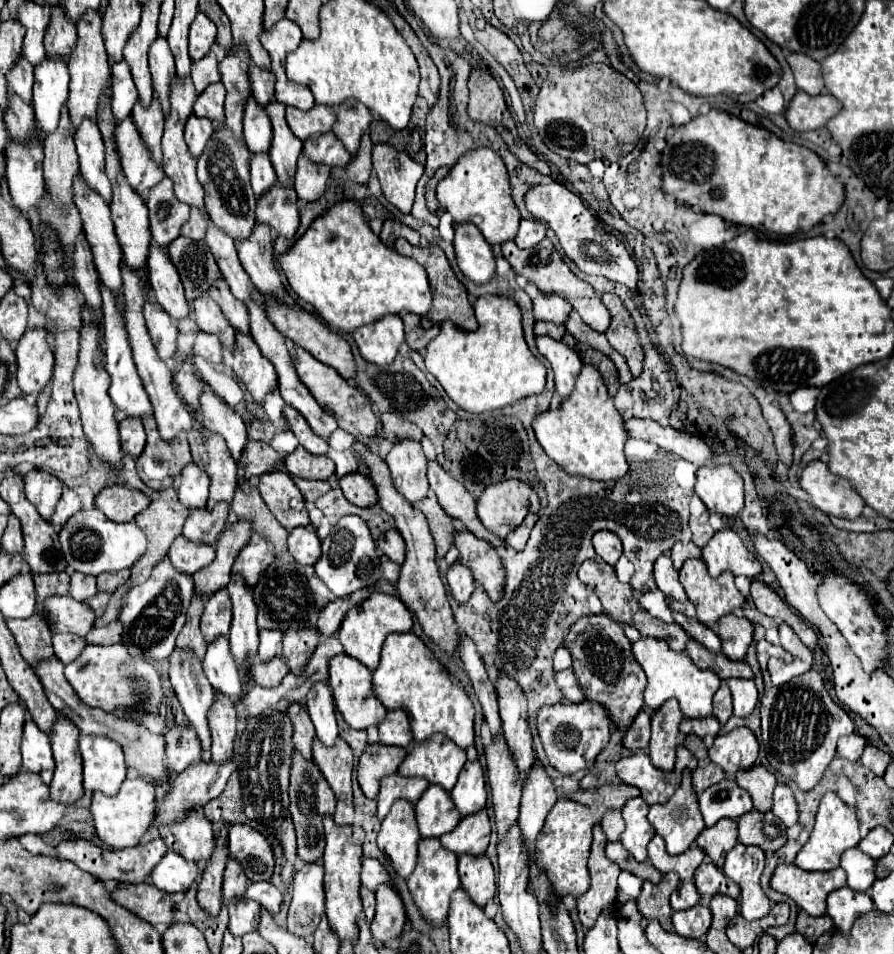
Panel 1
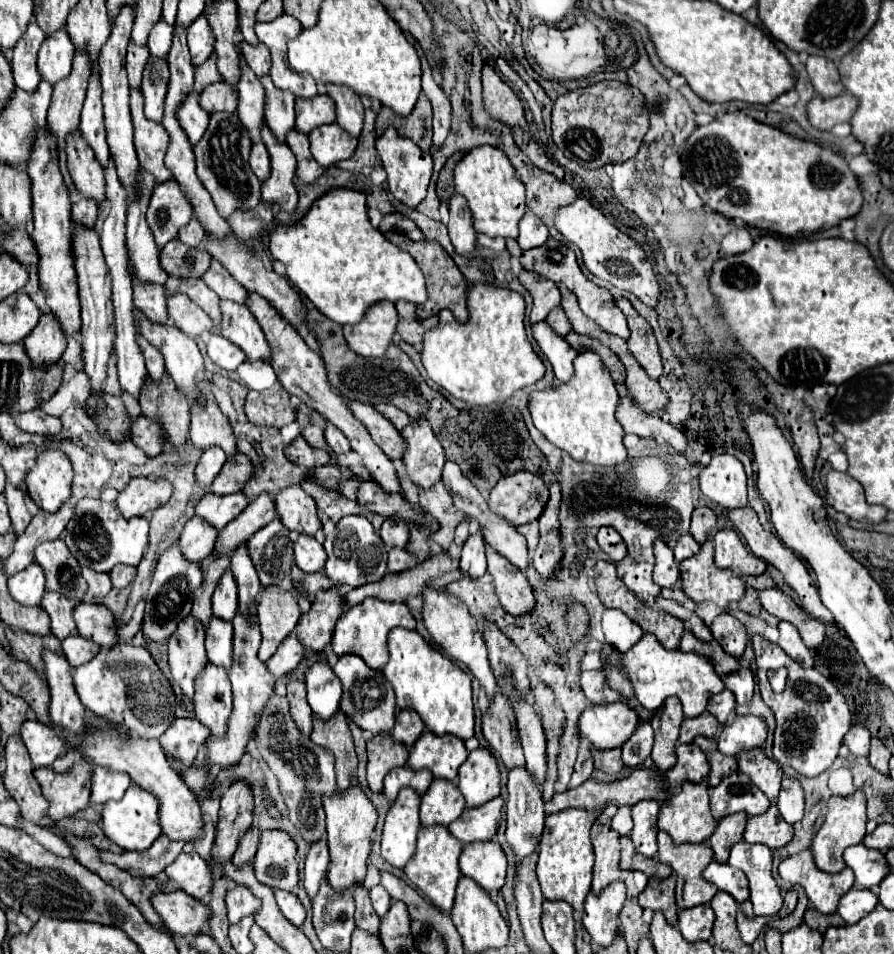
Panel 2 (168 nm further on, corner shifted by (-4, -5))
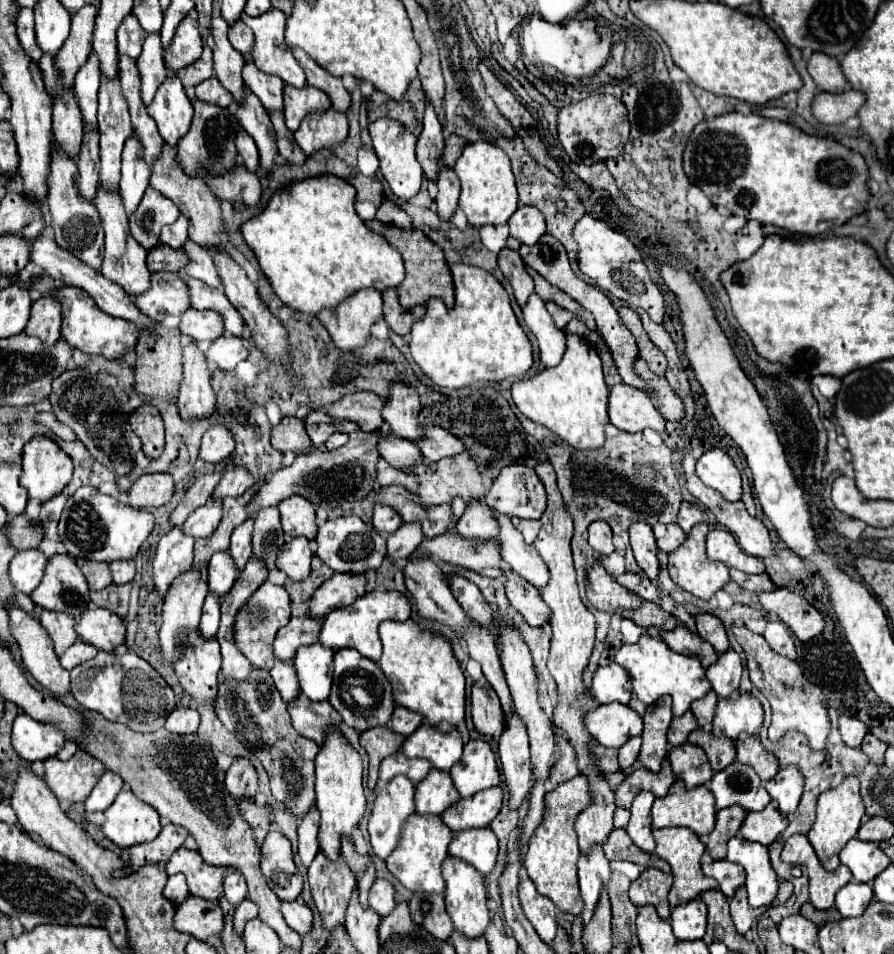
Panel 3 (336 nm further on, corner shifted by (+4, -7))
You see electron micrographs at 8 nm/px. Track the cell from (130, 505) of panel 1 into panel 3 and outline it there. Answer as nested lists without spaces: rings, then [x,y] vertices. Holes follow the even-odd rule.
[[[143,474],[127,492],[127,504],[133,508],[159,508],[173,496],[173,478],[169,474]]]

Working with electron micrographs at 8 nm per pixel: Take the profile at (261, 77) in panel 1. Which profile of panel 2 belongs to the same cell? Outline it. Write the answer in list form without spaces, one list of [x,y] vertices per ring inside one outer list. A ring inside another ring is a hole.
[[[241,42],[241,50],[243,50],[243,56],[249,64],[249,68],[257,74],[257,76],[265,76],[271,68],[271,58],[269,58],[269,50],[265,44],[247,44],[247,42]]]

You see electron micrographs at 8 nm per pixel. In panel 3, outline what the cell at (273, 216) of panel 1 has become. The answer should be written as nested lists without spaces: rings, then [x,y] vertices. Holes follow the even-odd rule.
[[[247,90],[247,102],[237,108],[237,118],[243,130],[255,140],[261,154],[261,168],[265,174],[271,174],[277,158],[277,138],[273,124],[269,120],[267,110],[263,110],[261,102]]]

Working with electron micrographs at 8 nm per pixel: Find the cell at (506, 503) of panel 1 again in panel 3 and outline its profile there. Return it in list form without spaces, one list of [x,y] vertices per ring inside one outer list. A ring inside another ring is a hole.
[[[507,466],[495,478],[485,502],[491,510],[517,518],[541,518],[547,506],[539,476],[525,466]]]

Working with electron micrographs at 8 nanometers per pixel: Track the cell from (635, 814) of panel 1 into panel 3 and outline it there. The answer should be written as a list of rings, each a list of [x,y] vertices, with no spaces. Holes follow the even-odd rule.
[[[641,792],[631,806],[631,820],[627,824],[627,834],[643,852],[653,852],[655,842],[651,836],[651,806],[655,796],[651,792]]]

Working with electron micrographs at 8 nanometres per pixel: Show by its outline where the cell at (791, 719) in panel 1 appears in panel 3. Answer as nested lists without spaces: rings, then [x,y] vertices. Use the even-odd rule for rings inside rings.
[[[733,626],[733,634],[735,634],[735,640],[739,642],[739,646],[745,650],[751,682],[755,684],[755,688],[759,692],[765,694],[765,698],[771,704],[773,722],[769,726],[769,740],[779,742],[793,728],[793,730],[803,732],[807,736],[813,752],[823,752],[825,744],[827,744],[831,720],[829,720],[827,698],[821,692],[821,688],[815,686],[813,682],[809,682],[795,662],[773,652],[763,636],[753,634],[745,626]]]

